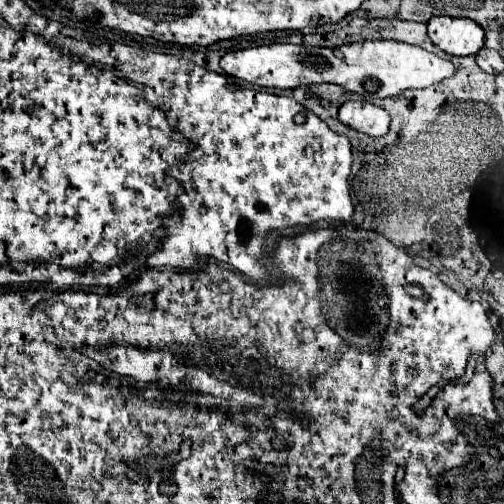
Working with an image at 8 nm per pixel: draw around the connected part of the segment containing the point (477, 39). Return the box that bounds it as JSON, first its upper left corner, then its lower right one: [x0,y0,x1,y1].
[429,16,485,56]

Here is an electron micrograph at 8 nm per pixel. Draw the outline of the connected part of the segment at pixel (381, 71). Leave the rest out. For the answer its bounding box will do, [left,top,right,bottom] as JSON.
[221,40,457,98]

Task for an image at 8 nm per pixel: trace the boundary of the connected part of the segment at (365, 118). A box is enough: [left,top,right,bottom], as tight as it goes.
[339,102,389,136]

